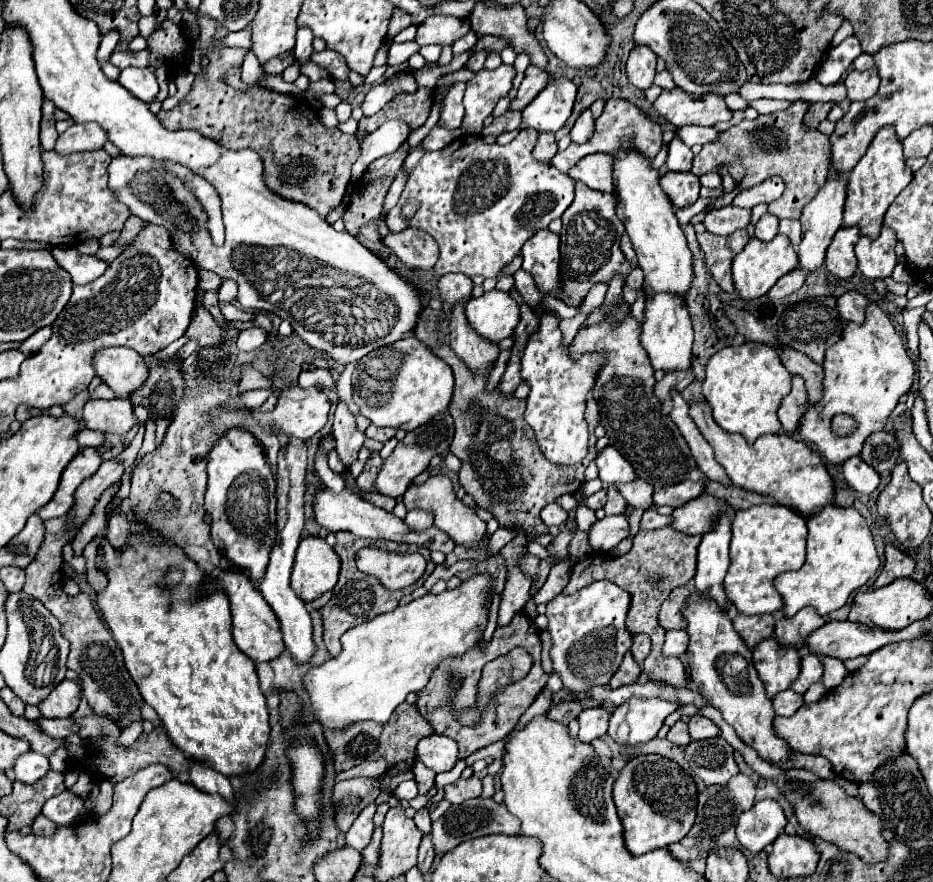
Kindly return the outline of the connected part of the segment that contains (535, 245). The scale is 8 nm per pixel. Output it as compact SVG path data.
M542 229L524 243L522 269L534 277L536 287L544 295L560 295L560 237Z

